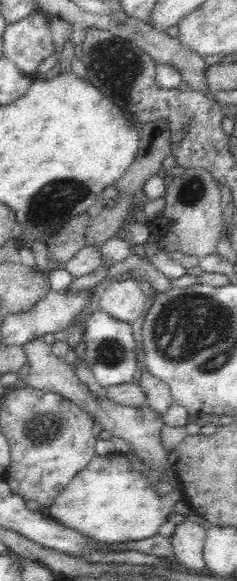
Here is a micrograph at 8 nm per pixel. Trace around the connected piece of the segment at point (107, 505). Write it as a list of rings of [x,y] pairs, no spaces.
[[[112,452],[94,455],[91,462],[54,498],[48,506],[48,514],[92,540],[112,544],[154,536],[170,516],[174,502],[179,500],[184,500],[180,488],[174,488],[171,493],[159,498],[156,488],[148,485],[142,472],[128,462],[126,454]]]

